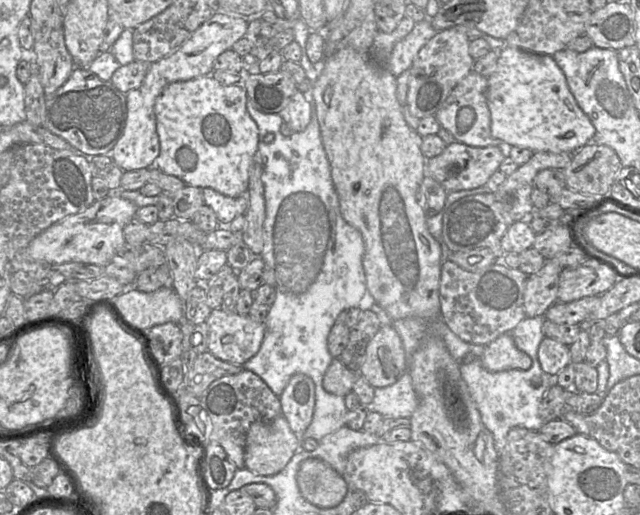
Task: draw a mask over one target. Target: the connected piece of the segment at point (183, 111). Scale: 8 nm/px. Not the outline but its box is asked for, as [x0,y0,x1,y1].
[153,76,259,197]

